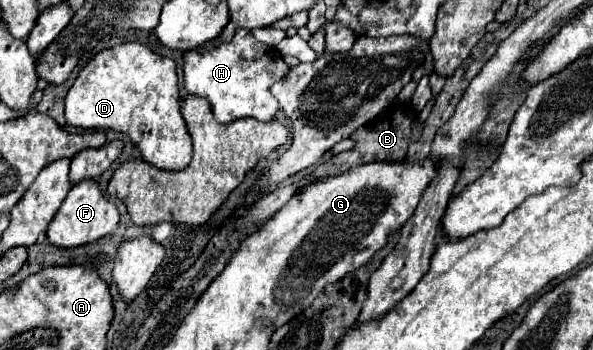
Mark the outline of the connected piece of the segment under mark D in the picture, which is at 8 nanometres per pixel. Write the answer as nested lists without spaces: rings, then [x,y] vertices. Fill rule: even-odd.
[[[126,42],[106,48],[80,70],[78,78],[66,94],[66,122],[70,126],[86,130],[118,130],[128,134],[140,148],[142,158],[162,170],[182,170],[192,160],[192,138],[180,114],[176,62],[172,58],[154,54],[148,46],[138,42]]]

